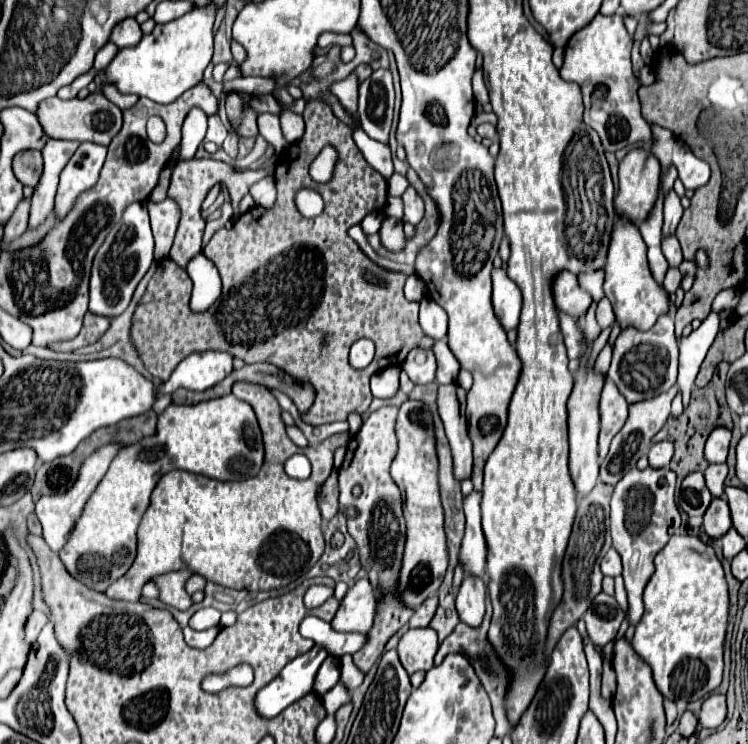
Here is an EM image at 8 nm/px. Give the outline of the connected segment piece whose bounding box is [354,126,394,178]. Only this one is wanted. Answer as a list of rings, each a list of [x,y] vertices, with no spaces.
[[[362,126],[354,128],[354,142],[360,148],[360,152],[364,154],[366,162],[378,170],[384,178],[390,178],[394,174],[394,166],[392,166],[392,154],[390,148],[386,144],[380,144],[376,140],[370,140],[368,134],[362,130]]]

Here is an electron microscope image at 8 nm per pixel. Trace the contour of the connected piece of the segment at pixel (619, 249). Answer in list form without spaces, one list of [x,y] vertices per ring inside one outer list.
[[[616,218],[614,230],[610,236],[604,292],[606,292],[606,298],[612,302],[616,322],[622,328],[636,326],[638,330],[648,330],[654,326],[660,314],[668,312],[668,294],[664,288],[656,284],[656,280],[648,270],[646,244],[640,236],[640,230],[630,222],[622,222],[622,218]]]

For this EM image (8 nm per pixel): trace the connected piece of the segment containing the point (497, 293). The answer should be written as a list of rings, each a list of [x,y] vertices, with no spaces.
[[[504,268],[492,270],[492,304],[494,312],[498,314],[498,320],[506,330],[512,330],[518,326],[520,310],[522,310],[522,294],[506,274]]]

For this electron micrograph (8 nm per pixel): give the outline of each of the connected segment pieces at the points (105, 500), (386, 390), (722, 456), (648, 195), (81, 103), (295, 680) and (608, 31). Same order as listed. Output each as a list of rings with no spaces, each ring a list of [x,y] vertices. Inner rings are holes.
[[[228,394],[222,398],[214,398],[208,402],[200,402],[194,406],[176,406],[170,404],[158,416],[158,430],[154,436],[148,436],[128,448],[124,448],[110,464],[106,476],[98,484],[96,492],[90,496],[80,520],[74,526],[74,532],[66,546],[60,550],[60,558],[66,570],[98,592],[104,592],[112,582],[124,576],[130,564],[136,558],[136,532],[142,520],[144,510],[150,506],[150,494],[154,484],[162,478],[162,474],[172,470],[188,470],[194,474],[210,476],[216,480],[248,480],[260,472],[264,464],[264,448],[262,448],[262,432],[256,420],[256,414],[248,402],[238,400],[236,396]]]
[[[388,366],[373,374],[370,378],[370,389],[373,397],[388,400],[394,398],[399,390],[400,366]]]
[[[718,426],[710,432],[708,440],[706,440],[706,448],[704,448],[704,456],[710,464],[720,464],[726,462],[728,456],[728,446],[730,446],[730,430],[726,430],[724,426]]]
[[[632,148],[620,162],[620,190],[616,212],[642,222],[654,206],[660,184],[660,162],[650,148]]]
[[[94,92],[94,94],[86,96],[84,100],[80,100],[80,98],[60,100],[58,96],[54,96],[40,104],[38,120],[50,138],[96,142],[96,144],[108,146],[112,142],[112,138],[118,134],[118,130],[122,128],[122,110],[118,106],[114,106],[102,92]]]
[[[315,645],[310,652],[294,658],[268,686],[256,694],[258,714],[272,718],[278,716],[286,706],[312,692],[320,662],[328,657],[328,650]]]
[[[596,14],[588,26],[578,30],[570,38],[564,52],[564,66],[560,68],[560,76],[566,82],[580,84],[586,108],[584,122],[600,134],[602,146],[608,152],[622,150],[626,144],[634,142],[644,142],[644,146],[654,144],[652,128],[640,114],[640,100],[638,100],[640,84],[632,70],[630,50],[632,50],[632,38],[624,28],[624,16]]]

